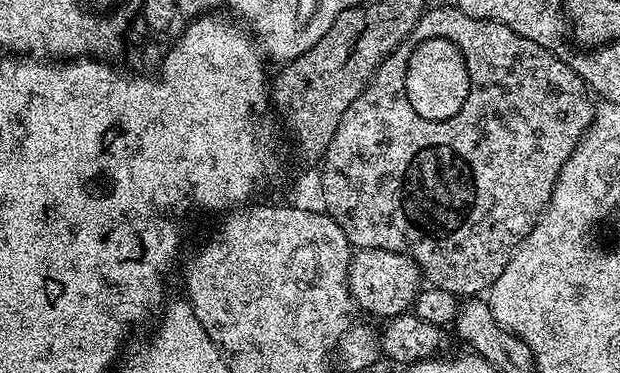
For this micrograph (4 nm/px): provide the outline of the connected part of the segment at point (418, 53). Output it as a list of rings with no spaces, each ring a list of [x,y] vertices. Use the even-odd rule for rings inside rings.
[[[426,39],[411,49],[405,74],[405,93],[420,118],[446,121],[454,117],[470,93],[470,75],[461,50],[448,39]]]

